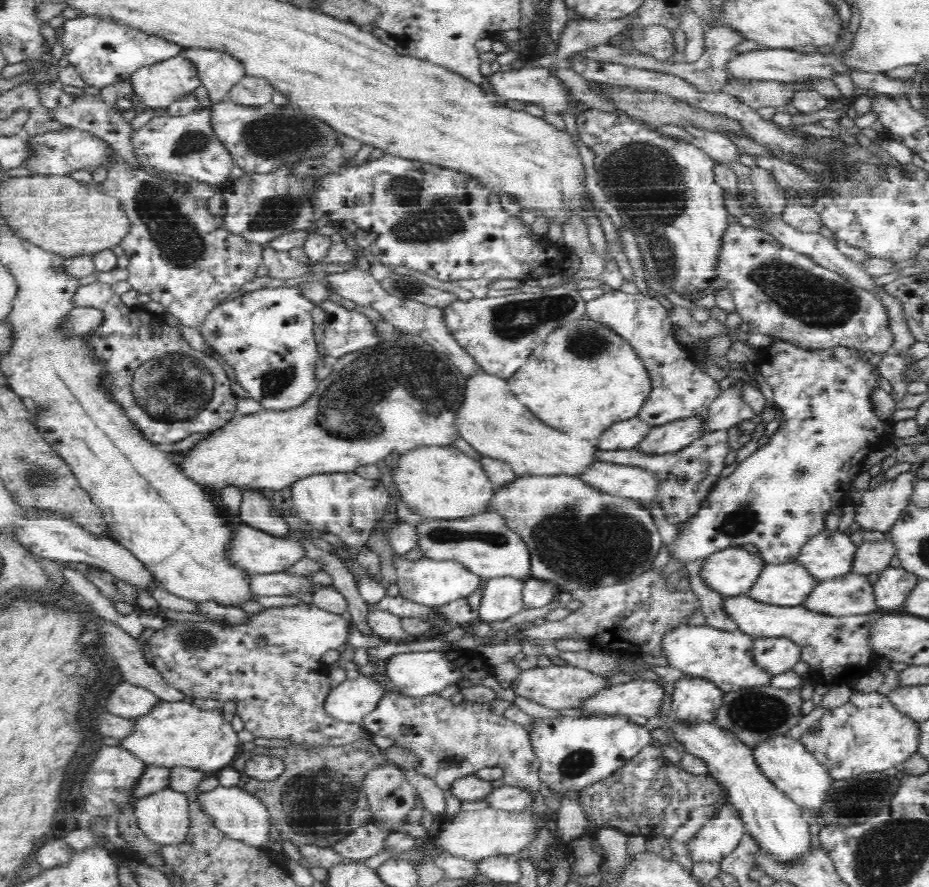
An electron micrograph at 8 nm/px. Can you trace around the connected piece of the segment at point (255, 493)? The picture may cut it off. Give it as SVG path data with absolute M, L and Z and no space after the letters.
M244 487L241 492L242 502L238 516L240 523L252 525L276 535L288 535L288 524L285 523L272 499L264 494L264 488Z

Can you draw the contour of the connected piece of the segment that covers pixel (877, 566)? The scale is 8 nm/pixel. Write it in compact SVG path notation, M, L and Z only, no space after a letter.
M886 533L880 540L862 541L858 546L852 571L870 574L890 566L892 558L898 554L896 539Z

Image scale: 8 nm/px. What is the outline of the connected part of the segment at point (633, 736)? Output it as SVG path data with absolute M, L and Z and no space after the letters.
M624 715L586 718L561 716L537 720L530 736L543 762L539 770L540 780L561 796L568 790L577 792L580 787L608 776L652 742L650 730L646 726L630 722Z

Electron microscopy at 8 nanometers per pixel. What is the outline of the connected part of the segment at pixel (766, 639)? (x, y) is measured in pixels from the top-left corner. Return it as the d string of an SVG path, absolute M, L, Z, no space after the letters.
M761 636L754 642L752 651L762 667L779 675L800 662L802 645L792 640L792 637Z

